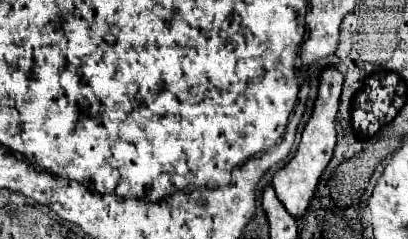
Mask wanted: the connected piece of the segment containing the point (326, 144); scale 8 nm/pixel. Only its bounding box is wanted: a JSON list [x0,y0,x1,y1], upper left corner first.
[272,68,344,218]

